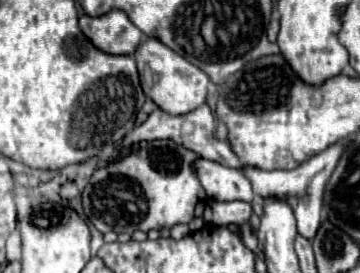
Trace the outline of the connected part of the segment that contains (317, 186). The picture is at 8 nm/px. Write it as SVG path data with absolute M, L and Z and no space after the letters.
M332 144L330 148L326 148L324 152L312 156L310 160L302 162L298 168L294 170L260 170L260 168L254 168L254 166L242 166L242 174L252 182L252 188L254 188L254 194L258 194L260 198L276 198L276 200L286 200L290 204L290 208L294 210L294 216L296 218L297 232L300 232L304 238L314 238L318 226L320 226L320 220L322 220L322 192L324 192L324 186L330 178L330 174L334 172L336 164L338 164L338 158L342 156L342 146L340 144Z

